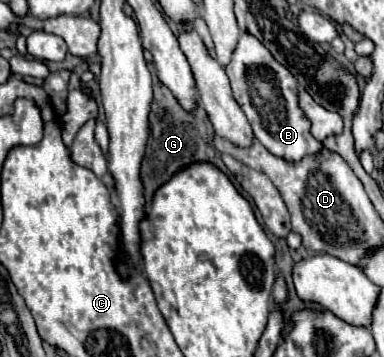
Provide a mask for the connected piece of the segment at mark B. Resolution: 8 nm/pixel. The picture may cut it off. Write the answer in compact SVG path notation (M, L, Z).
M241 32L239 42L235 46L235 52L231 56L231 64L225 68L231 92L237 104L243 108L255 138L275 156L283 156L283 160L291 160L291 164L297 164L303 160L303 156L311 156L323 148L315 136L311 136L311 122L307 116L303 116L303 110L299 108L299 94L293 72L275 60L271 52L255 36L249 32Z

